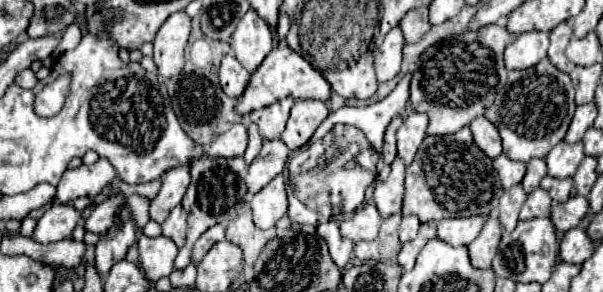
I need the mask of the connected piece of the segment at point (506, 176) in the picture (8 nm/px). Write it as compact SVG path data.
M503 154L493 160L493 166L495 166L495 170L499 172L499 180L501 180L503 188L513 188L513 186L517 186L517 184L523 180L525 170L527 170L527 164L509 160L509 158L503 156Z

